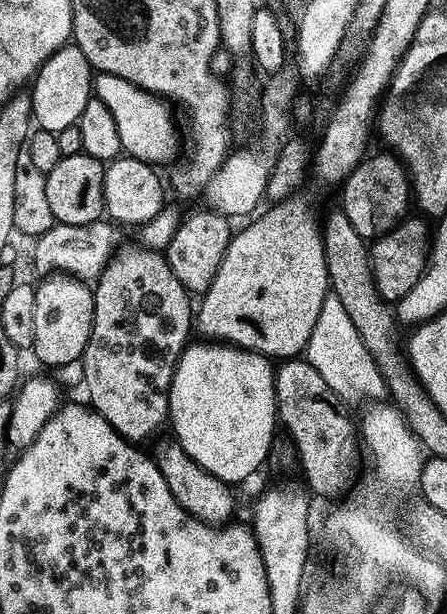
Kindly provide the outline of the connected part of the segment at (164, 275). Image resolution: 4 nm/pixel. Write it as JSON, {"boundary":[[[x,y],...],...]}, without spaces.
{"boundary":[[[123,244],[110,258],[102,274],[96,278],[96,284],[93,286],[92,331],[86,350],[80,358],[82,385],[90,396],[90,408],[98,412],[125,441],[131,443],[143,443],[142,441],[148,440],[162,424],[167,424],[174,365],[191,340],[190,329],[192,333],[191,294],[187,293],[180,279],[176,279],[172,267],[161,252],[145,244],[137,244]]]}

